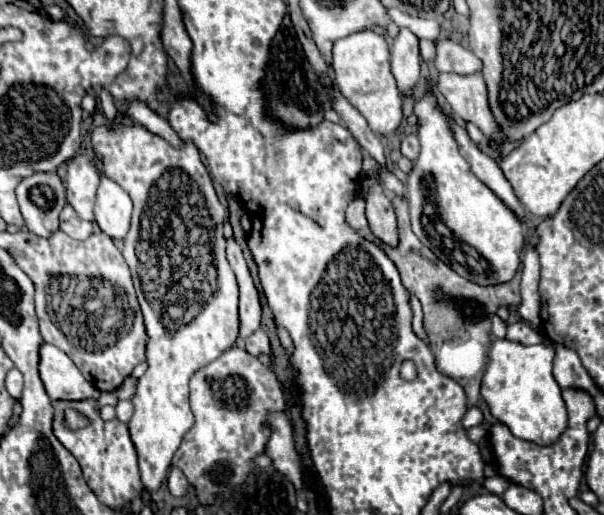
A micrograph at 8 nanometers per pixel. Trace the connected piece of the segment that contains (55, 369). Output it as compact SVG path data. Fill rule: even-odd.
M42 344L40 348L40 378L50 400L100 398L100 390L88 382L76 364L52 344Z

